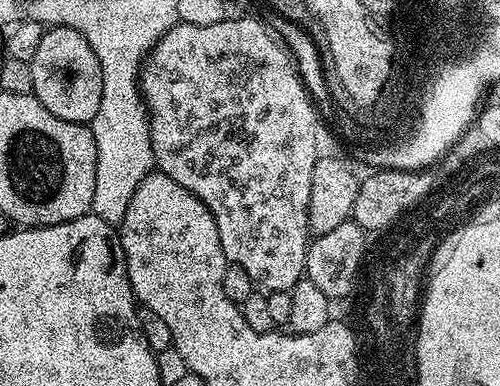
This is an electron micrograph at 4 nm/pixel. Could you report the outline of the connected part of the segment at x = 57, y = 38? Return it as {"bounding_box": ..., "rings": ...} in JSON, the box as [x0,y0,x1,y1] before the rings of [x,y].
{"bounding_box":[30,27,101,124],"rings":[[[51,27],[44,30],[41,45],[37,45],[37,53],[33,53],[30,61],[32,69],[32,92],[53,117],[61,117],[61,121],[91,124],[97,117],[97,109],[101,106],[101,61],[97,61],[97,53],[89,49],[89,41],[68,27]]]}

